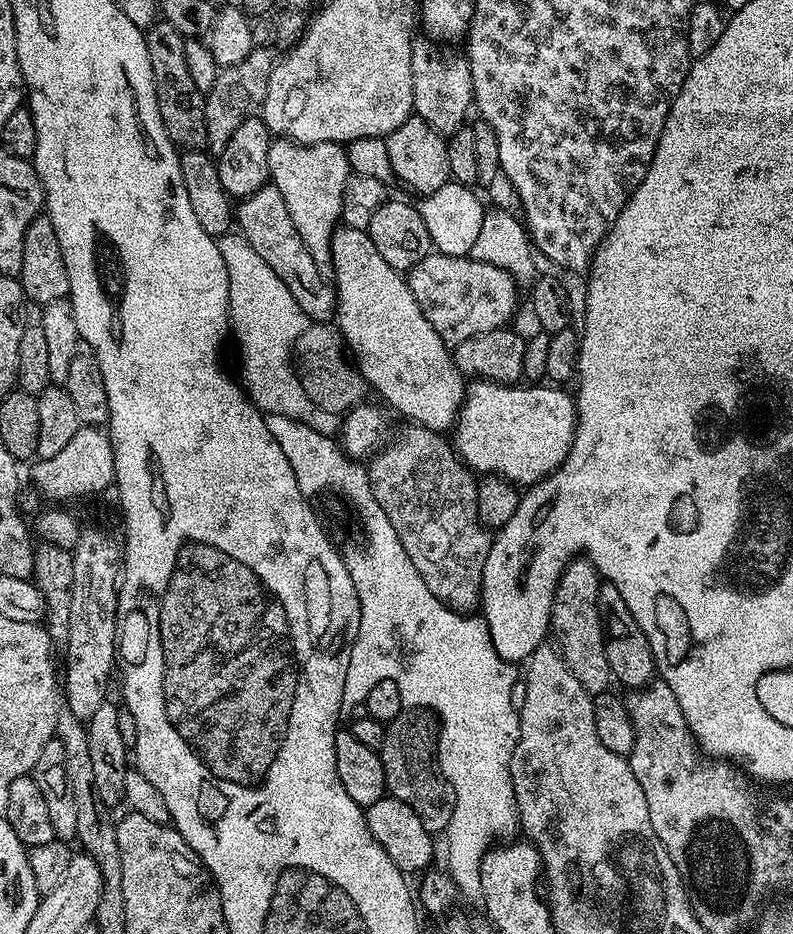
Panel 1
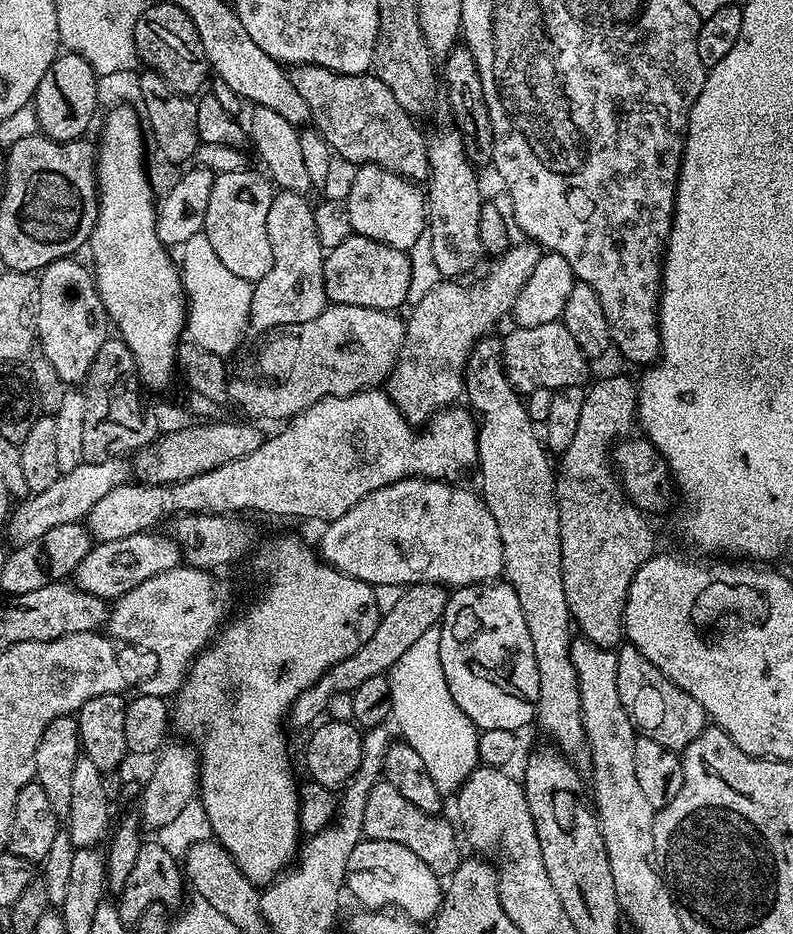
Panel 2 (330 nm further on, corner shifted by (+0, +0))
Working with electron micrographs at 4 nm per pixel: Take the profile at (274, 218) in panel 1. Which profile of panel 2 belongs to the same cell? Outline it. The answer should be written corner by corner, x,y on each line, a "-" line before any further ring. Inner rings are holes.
259,171
221,172
210,190
210,206
206,206
204,233
218,254
218,262
253,282
265,278
274,262
271,252
270,236
267,233
267,214
274,195
274,185
267,175

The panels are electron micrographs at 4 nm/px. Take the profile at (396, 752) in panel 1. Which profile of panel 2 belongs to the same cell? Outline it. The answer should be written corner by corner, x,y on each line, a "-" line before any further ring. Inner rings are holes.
380,778
373,783
366,798
364,836
370,840
398,842
398,846
406,846
406,850
412,850
437,876
448,878
460,865
462,853
456,849
457,829
452,829
442,817
440,814
418,810
414,802
406,802
406,798
402,798
402,794
394,790
391,782

